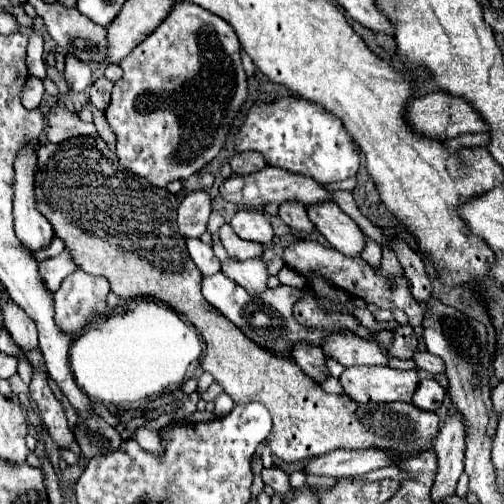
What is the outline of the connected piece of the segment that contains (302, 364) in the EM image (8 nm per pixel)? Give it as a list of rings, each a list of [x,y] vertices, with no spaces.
[[[301,344],[301,346],[295,346],[295,350],[293,350],[293,362],[315,382],[325,382],[329,376],[325,360],[327,360],[327,356],[323,354],[323,350],[319,346]]]

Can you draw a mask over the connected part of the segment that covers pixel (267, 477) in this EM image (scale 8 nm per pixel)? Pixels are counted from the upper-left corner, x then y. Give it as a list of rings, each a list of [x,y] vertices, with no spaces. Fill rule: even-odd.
[[[263,468],[261,472],[261,478],[267,486],[271,486],[281,498],[291,490],[291,484],[289,484],[289,474],[279,470],[279,468]]]

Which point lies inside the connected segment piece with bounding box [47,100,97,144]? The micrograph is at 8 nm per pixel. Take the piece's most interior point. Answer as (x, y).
(63, 123)

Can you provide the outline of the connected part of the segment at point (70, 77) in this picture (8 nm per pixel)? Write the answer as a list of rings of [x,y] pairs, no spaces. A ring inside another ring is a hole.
[[[73,54],[65,56],[67,68],[65,68],[65,80],[73,92],[85,92],[91,86],[91,68],[79,60]]]

